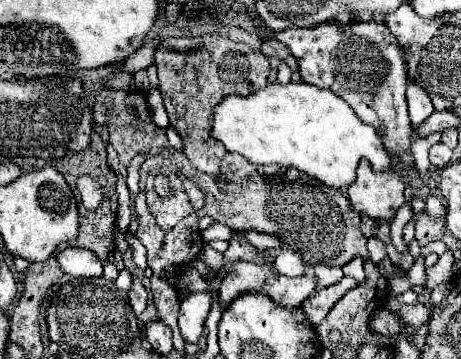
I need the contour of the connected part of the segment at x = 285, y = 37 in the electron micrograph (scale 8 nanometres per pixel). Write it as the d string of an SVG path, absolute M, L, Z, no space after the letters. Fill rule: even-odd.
M379 21L351 23L347 27L347 35L349 37L345 37L345 25L323 23L311 29L287 29L275 37L297 59L301 81L321 89L331 89L353 107L363 123L373 125L373 129L379 131L385 149L397 157L397 165L407 165L401 167L401 175L409 179L415 191L419 191L423 181L409 151L413 143L413 127L409 121L405 97L409 81L405 53L387 25Z

